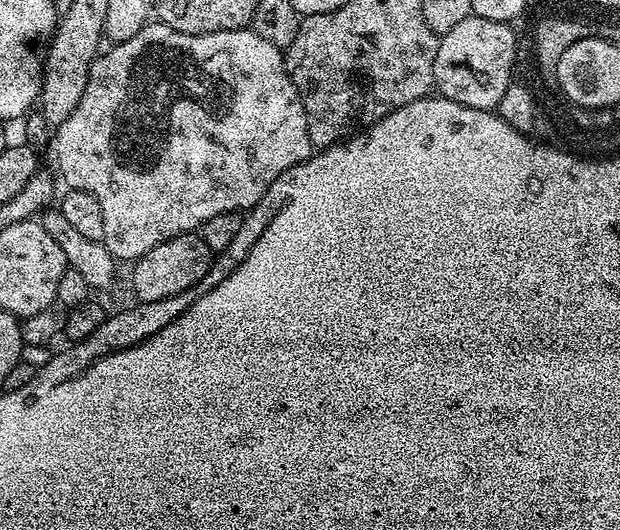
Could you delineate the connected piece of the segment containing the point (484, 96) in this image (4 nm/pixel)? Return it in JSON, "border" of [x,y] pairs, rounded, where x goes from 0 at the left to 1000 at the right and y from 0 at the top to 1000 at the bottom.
{"border":[[[765,30],[745,36],[703,81],[700,142],[708,181],[752,202],[798,208],[824,153],[832,96],[831,58],[821,42]]]}

